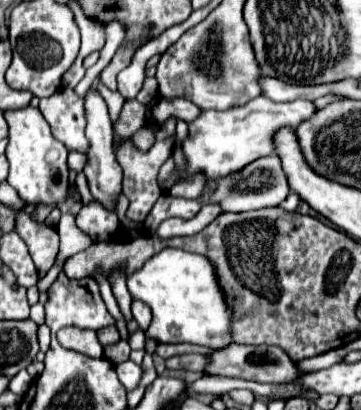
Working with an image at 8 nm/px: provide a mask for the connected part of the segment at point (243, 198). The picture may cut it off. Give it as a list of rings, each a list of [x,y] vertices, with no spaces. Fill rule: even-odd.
[[[269,155],[269,157],[261,157],[261,159],[253,161],[253,163],[249,163],[243,171],[221,179],[217,183],[217,191],[215,193],[203,191],[201,203],[203,205],[219,203],[223,207],[223,211],[239,213],[239,211],[251,211],[251,209],[279,205],[287,195],[289,195],[289,185],[287,185],[285,173],[281,169],[281,163],[279,163],[279,159],[275,155]]]

